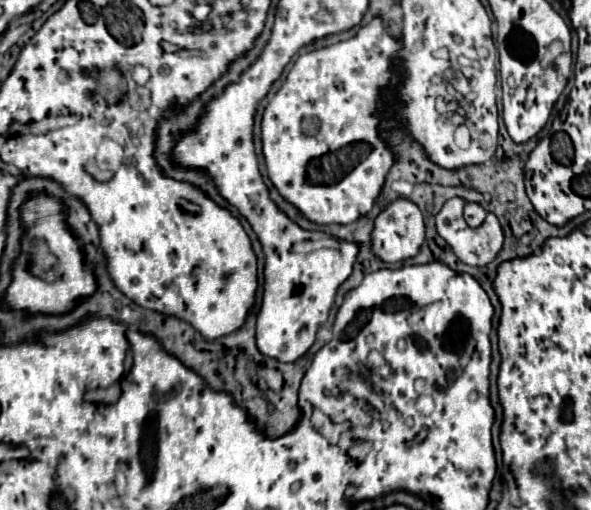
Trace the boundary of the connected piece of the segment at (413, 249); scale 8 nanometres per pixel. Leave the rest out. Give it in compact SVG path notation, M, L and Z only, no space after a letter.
M396 200L374 220L372 252L384 262L400 262L416 256L424 242L424 218L410 200Z

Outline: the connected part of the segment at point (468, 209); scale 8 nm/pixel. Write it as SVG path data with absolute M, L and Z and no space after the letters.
M468 202L464 206L464 218L466 218L466 222L472 228L478 228L484 222L484 218L486 218L486 210L480 204L476 204L476 202Z

